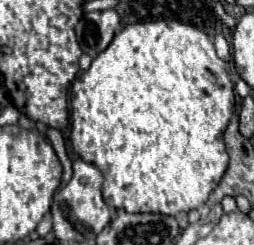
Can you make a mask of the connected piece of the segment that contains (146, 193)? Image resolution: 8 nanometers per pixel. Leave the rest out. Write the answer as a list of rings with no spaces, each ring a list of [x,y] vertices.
[[[152,20],[152,22],[136,22],[136,24],[124,26],[114,36],[110,46],[92,60],[90,68],[86,72],[82,72],[82,76],[78,74],[76,82],[72,84],[71,93],[70,141],[72,148],[74,152],[80,154],[80,158],[84,162],[92,162],[104,174],[102,194],[104,194],[104,202],[110,208],[124,208],[126,212],[160,212],[160,214],[176,216],[178,212],[188,212],[188,210],[200,208],[208,200],[210,192],[218,186],[220,178],[224,176],[226,166],[228,166],[228,154],[226,154],[226,148],[222,142],[222,134],[224,134],[224,130],[230,122],[230,116],[234,112],[234,86],[226,72],[226,62],[216,56],[210,36],[206,32],[198,30],[196,26],[184,24],[178,20]]]

